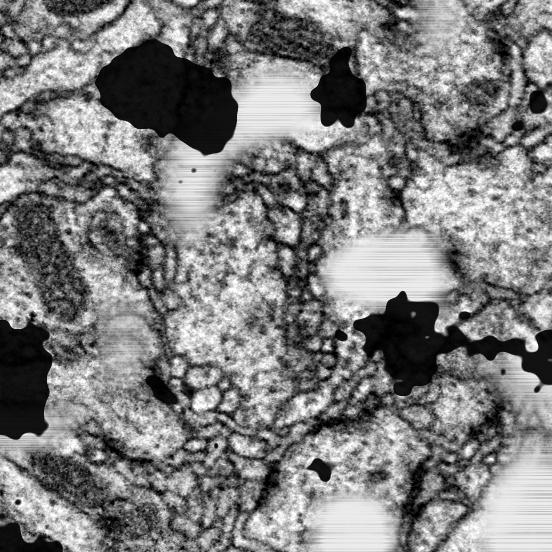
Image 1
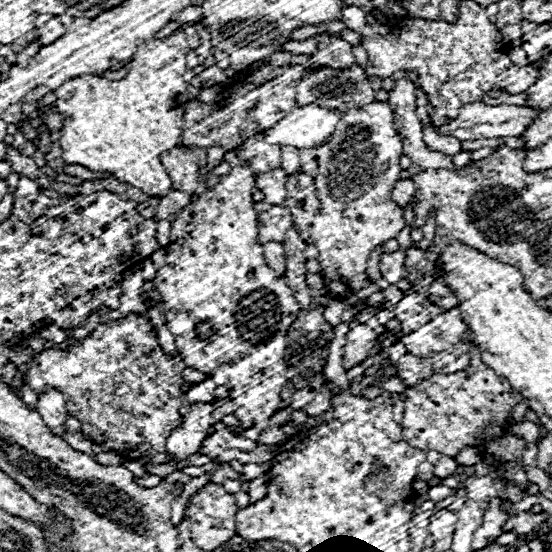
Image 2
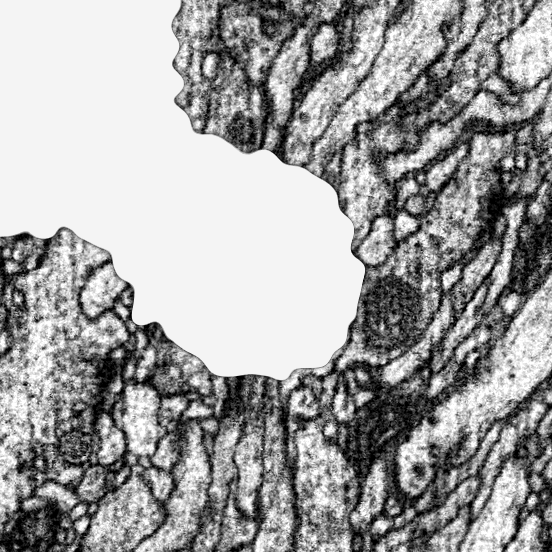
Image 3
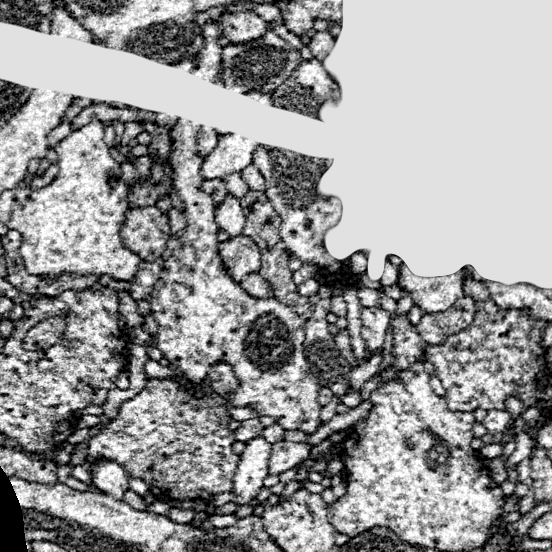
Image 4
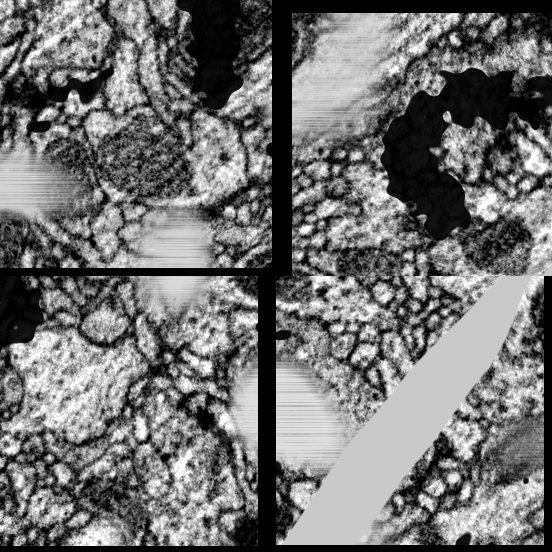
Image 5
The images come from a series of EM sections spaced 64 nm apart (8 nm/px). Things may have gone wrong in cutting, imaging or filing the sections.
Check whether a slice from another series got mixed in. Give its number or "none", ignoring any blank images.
3

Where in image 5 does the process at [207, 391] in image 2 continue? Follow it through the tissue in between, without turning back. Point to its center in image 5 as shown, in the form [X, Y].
[365, 355]

